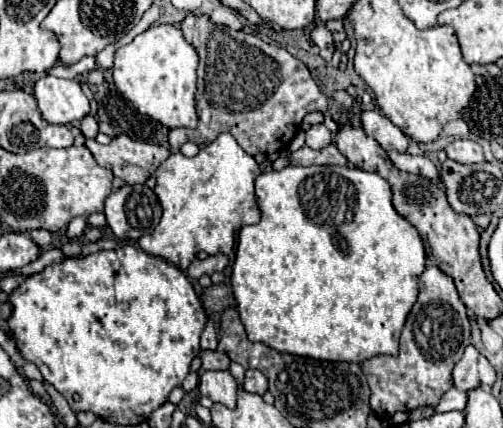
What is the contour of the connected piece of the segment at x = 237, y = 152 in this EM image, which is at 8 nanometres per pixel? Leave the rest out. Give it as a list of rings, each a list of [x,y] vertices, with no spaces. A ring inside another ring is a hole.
[[[221,133],[205,145],[195,157],[171,153],[155,171],[155,195],[159,197],[163,217],[153,233],[139,239],[145,253],[163,257],[185,271],[197,253],[229,255],[235,247],[239,229],[259,221],[259,203],[255,201],[255,177],[259,175],[257,161],[247,155],[231,133]]]

